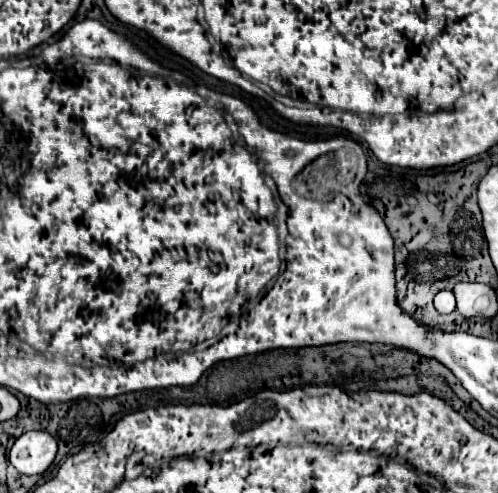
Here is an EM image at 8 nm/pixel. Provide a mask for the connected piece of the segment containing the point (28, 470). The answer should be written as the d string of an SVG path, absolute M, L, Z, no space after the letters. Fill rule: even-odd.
M32 430L16 438L8 460L20 474L34 476L46 472L46 468L54 462L56 450L56 440L48 432Z

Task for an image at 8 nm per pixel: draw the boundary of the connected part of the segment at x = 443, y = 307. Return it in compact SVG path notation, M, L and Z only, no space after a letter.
M440 290L436 296L434 296L434 308L440 312L440 314L450 314L454 308L456 308L456 300L452 296L450 290Z

